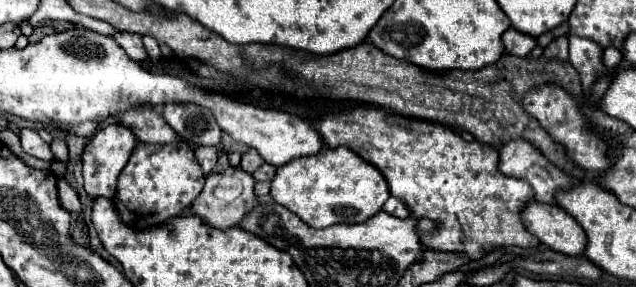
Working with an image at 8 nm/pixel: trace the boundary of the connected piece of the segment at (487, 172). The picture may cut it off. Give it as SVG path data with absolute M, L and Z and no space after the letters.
M354 109L350 113L338 113L324 117L318 123L318 133L322 135L328 147L348 147L358 153L364 161L370 161L388 181L390 195L406 203L414 219L432 219L436 229L420 235L420 241L428 249L446 251L446 253L464 253L468 259L478 261L484 253L490 253L498 247L518 245L522 249L538 247L540 241L530 235L520 219L522 209L534 199L532 187L526 181L506 177L498 169L500 153L480 141L464 141L446 125L434 125L426 121L410 121L398 115L386 113L382 109Z

